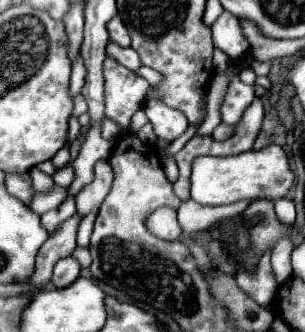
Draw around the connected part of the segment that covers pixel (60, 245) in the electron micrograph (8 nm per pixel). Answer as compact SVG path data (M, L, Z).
M73 215L43 243L43 247L37 253L35 271L27 279L27 283L33 283L33 285L49 283L53 273L53 263L57 263L57 259L69 257L71 251L75 249L75 235L77 235L79 221L81 221L79 215Z

